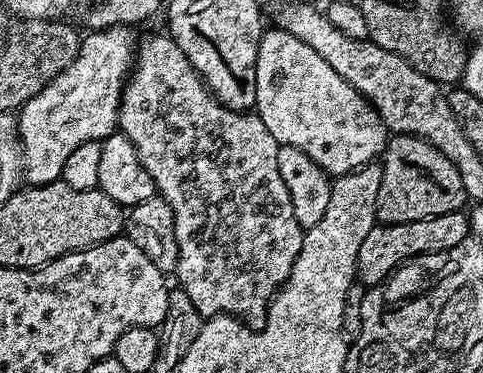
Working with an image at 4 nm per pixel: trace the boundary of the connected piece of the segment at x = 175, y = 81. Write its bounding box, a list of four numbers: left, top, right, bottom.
[118,35,304,323]

